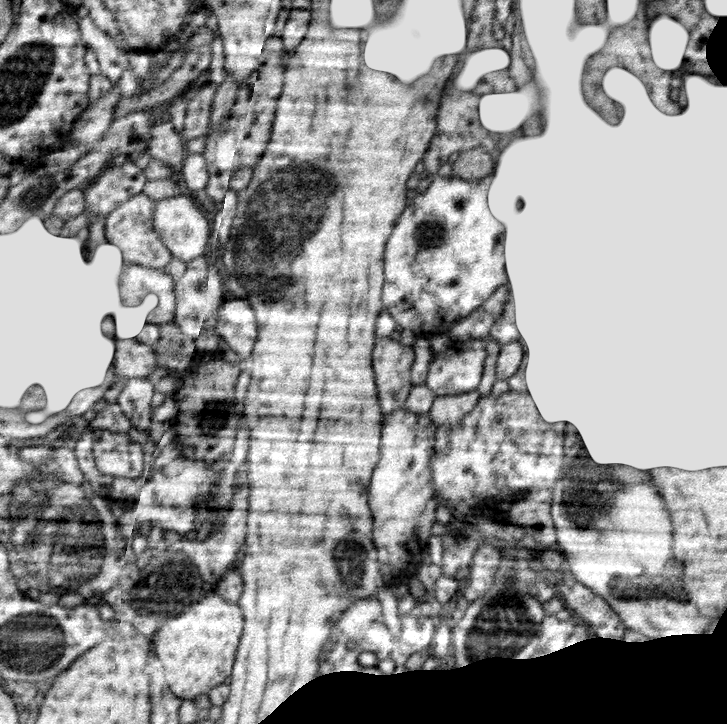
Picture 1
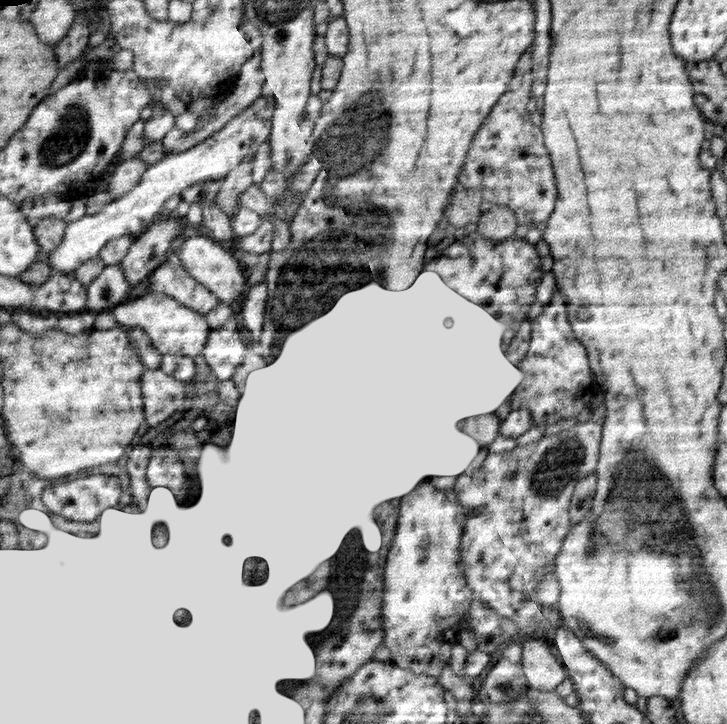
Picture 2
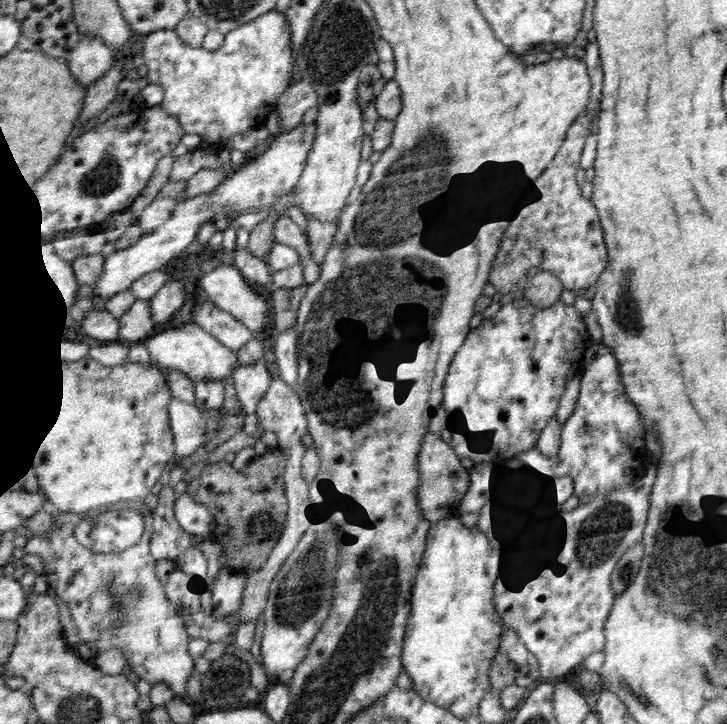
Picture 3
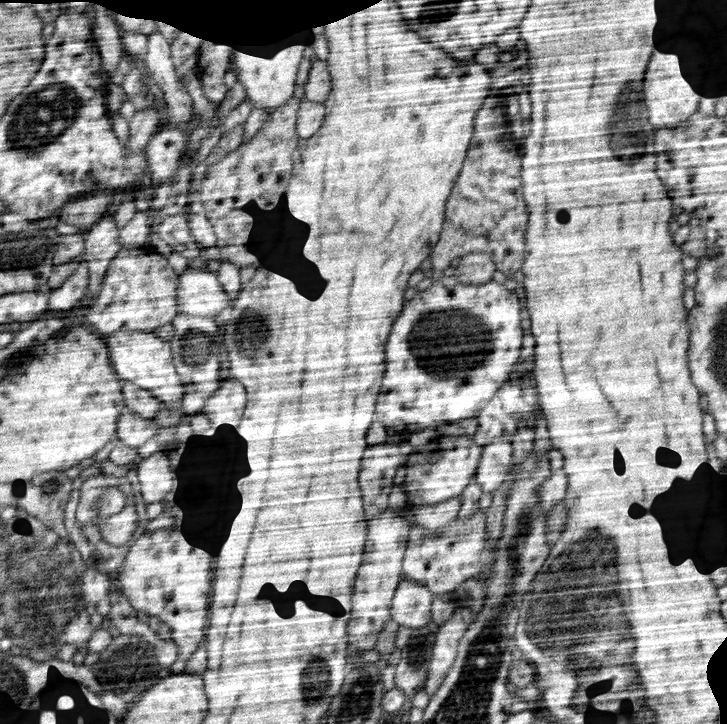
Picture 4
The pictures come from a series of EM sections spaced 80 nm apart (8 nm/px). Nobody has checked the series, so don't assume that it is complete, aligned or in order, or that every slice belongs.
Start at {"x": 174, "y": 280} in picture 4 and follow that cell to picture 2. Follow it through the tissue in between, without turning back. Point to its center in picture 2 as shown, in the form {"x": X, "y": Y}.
{"x": 172, "y": 278}

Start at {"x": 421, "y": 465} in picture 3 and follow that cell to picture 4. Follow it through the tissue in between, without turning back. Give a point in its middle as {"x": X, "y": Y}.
{"x": 378, "y": 477}

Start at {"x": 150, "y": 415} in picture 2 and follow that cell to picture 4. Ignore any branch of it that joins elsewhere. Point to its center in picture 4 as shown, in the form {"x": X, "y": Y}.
{"x": 133, "y": 430}

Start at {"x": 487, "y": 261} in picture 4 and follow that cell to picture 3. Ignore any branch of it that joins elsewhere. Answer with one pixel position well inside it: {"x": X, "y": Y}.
{"x": 545, "y": 289}

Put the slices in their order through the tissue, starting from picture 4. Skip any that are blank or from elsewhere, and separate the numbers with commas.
4, 1, 2, 3

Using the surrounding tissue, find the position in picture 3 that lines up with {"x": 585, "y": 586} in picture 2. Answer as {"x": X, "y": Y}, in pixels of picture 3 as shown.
{"x": 629, "y": 651}

